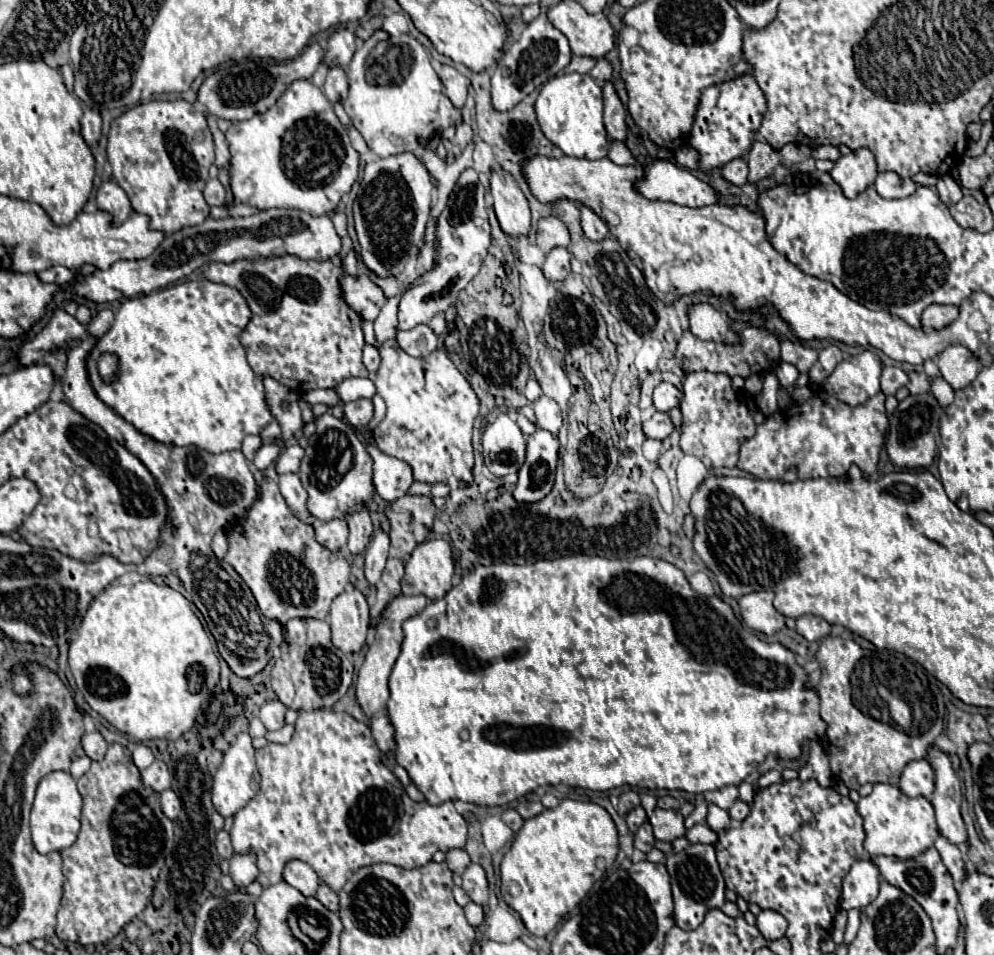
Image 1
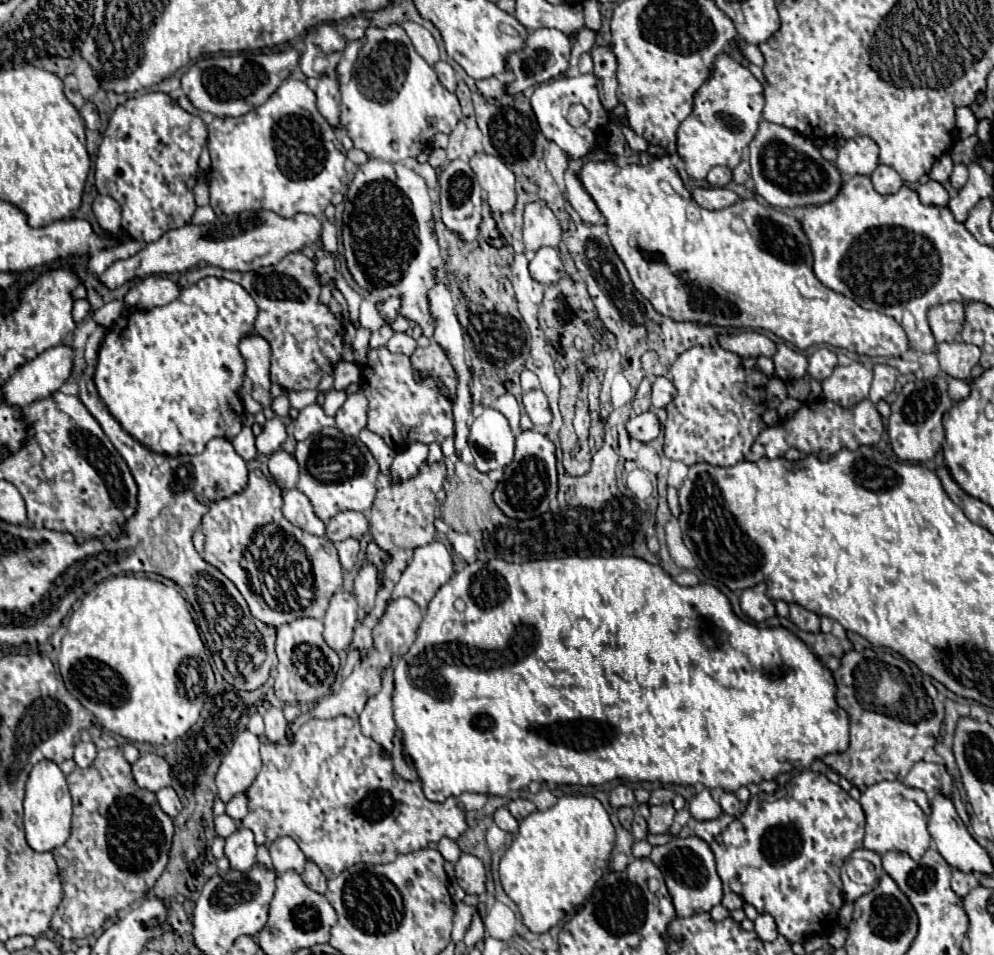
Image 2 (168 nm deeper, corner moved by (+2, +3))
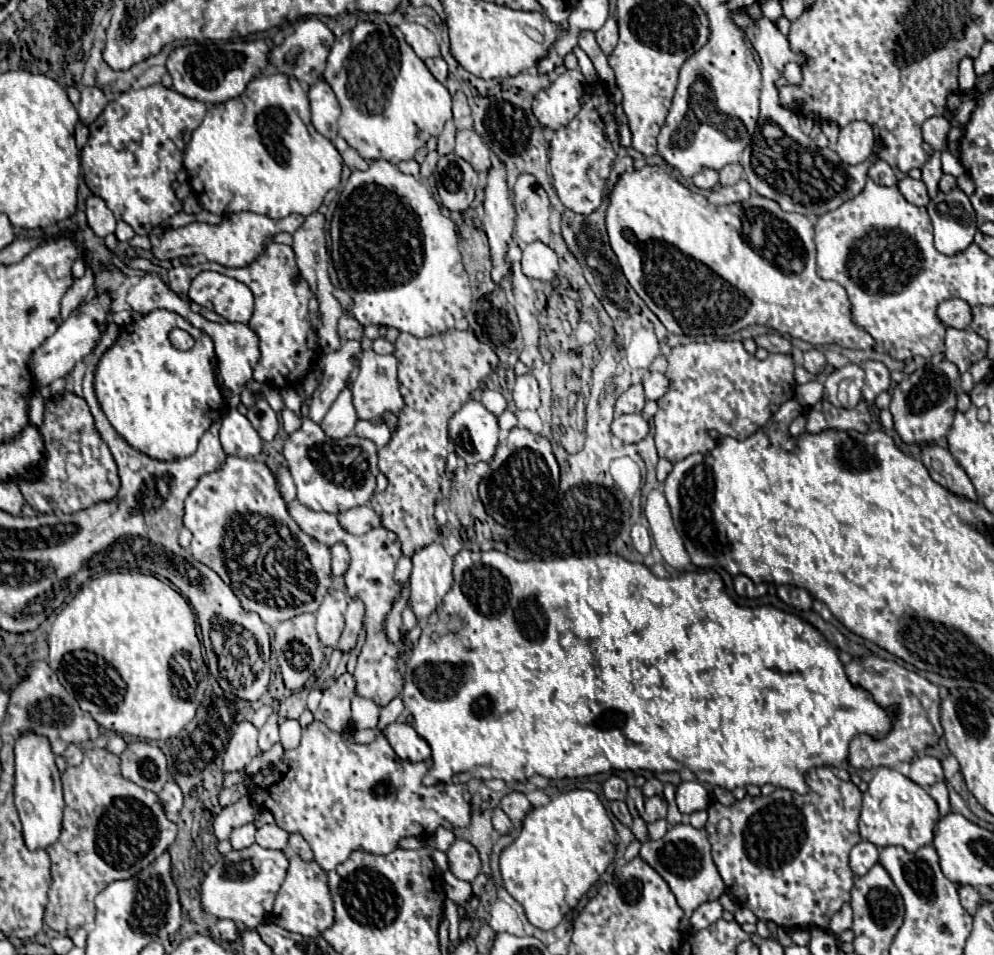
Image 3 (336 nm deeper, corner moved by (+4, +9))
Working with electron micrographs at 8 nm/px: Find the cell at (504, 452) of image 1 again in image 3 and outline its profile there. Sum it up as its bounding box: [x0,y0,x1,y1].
[449,400,499,464]

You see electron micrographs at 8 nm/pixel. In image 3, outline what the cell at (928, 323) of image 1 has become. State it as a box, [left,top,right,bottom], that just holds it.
[937,298,973,328]

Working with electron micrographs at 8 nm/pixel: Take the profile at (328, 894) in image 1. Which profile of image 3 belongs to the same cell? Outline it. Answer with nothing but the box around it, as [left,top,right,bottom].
[289,832,313,860]

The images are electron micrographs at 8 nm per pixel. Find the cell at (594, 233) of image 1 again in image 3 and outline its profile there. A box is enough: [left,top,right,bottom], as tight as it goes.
[549,84,621,216]

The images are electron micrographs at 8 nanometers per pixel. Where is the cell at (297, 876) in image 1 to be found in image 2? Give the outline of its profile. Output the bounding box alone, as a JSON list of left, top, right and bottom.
[269,838,307,874]

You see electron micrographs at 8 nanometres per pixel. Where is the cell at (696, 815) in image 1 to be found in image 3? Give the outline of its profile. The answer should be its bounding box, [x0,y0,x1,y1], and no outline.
[647,819,668,840]

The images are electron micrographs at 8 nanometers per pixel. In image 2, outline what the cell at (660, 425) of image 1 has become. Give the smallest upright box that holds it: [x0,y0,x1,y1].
[627,410,661,442]

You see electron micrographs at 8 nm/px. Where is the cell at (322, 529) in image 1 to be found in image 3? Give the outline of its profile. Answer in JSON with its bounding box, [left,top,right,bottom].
[339,506,381,534]

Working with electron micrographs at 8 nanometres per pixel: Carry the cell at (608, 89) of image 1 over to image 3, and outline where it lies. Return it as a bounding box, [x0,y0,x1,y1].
[595,16,619,54]

